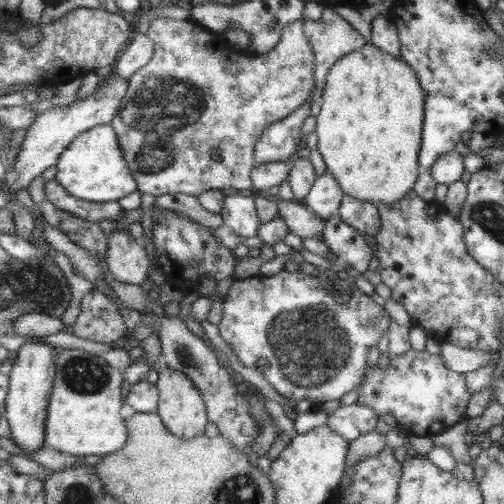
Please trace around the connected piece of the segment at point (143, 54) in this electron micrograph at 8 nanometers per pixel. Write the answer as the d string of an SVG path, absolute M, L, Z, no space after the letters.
M138 33L124 53L117 58L110 72L130 79L137 70L147 66L153 56L155 56L155 41L147 33Z

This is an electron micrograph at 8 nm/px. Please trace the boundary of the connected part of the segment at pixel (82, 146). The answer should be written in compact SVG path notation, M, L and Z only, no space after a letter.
M112 124L95 126L77 136L57 164L54 178L73 196L93 202L120 201L132 192L139 191L139 183L133 176L125 153L120 146L120 137Z

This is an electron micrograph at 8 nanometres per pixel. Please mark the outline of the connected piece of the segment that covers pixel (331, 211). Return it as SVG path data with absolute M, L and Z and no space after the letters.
M327 171L316 176L308 193L302 198L315 215L327 220L335 215L342 197L341 187Z

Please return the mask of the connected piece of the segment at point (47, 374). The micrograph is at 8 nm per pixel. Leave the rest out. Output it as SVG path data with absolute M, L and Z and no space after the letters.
M37 340L19 347L9 372L10 388L3 413L10 425L10 436L19 448L35 454L47 442L47 419L57 372L57 354L54 348Z

